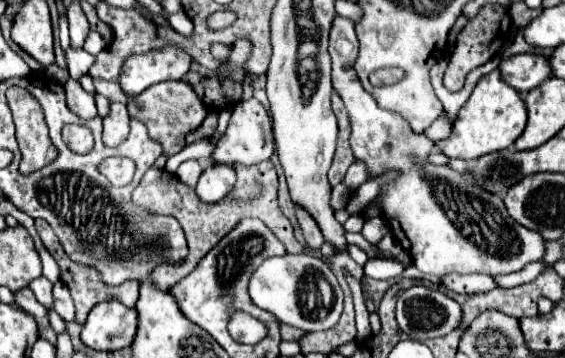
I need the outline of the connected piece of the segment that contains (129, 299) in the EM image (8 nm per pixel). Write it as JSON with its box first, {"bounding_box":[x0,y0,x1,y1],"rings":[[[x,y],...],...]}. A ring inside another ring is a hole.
{"bounding_box":[36,218,140,324],"rings":[[[38,218],[38,220],[36,220],[36,230],[38,230],[38,234],[40,234],[44,246],[46,246],[48,252],[54,256],[54,260],[58,262],[58,266],[60,266],[60,270],[62,270],[60,280],[66,282],[68,288],[70,288],[70,294],[72,294],[72,300],[74,300],[74,306],[76,306],[76,322],[78,322],[78,324],[84,324],[88,312],[90,312],[92,306],[96,306],[98,302],[104,302],[104,300],[120,300],[120,302],[122,302],[124,306],[128,306],[128,308],[132,308],[132,306],[136,304],[138,290],[140,290],[140,282],[138,282],[138,280],[126,280],[126,282],[120,284],[120,286],[110,286],[110,284],[102,282],[100,274],[98,274],[92,266],[86,268],[86,264],[74,262],[74,260],[64,252],[64,248],[62,248],[62,244],[60,244],[58,236],[56,236],[54,230],[48,226],[48,222],[44,222],[42,218]]]}

